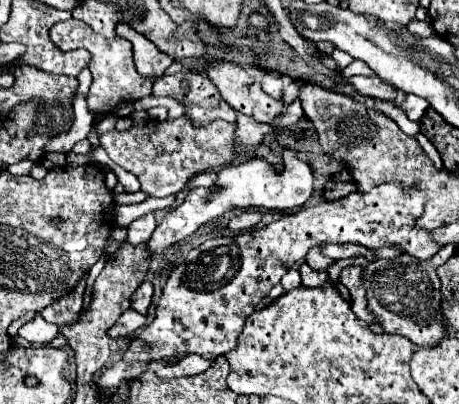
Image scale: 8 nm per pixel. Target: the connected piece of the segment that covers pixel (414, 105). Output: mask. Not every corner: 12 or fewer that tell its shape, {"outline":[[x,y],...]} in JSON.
{"outline":[[407,94],[403,112],[409,120],[417,122],[429,102],[421,96]]}

